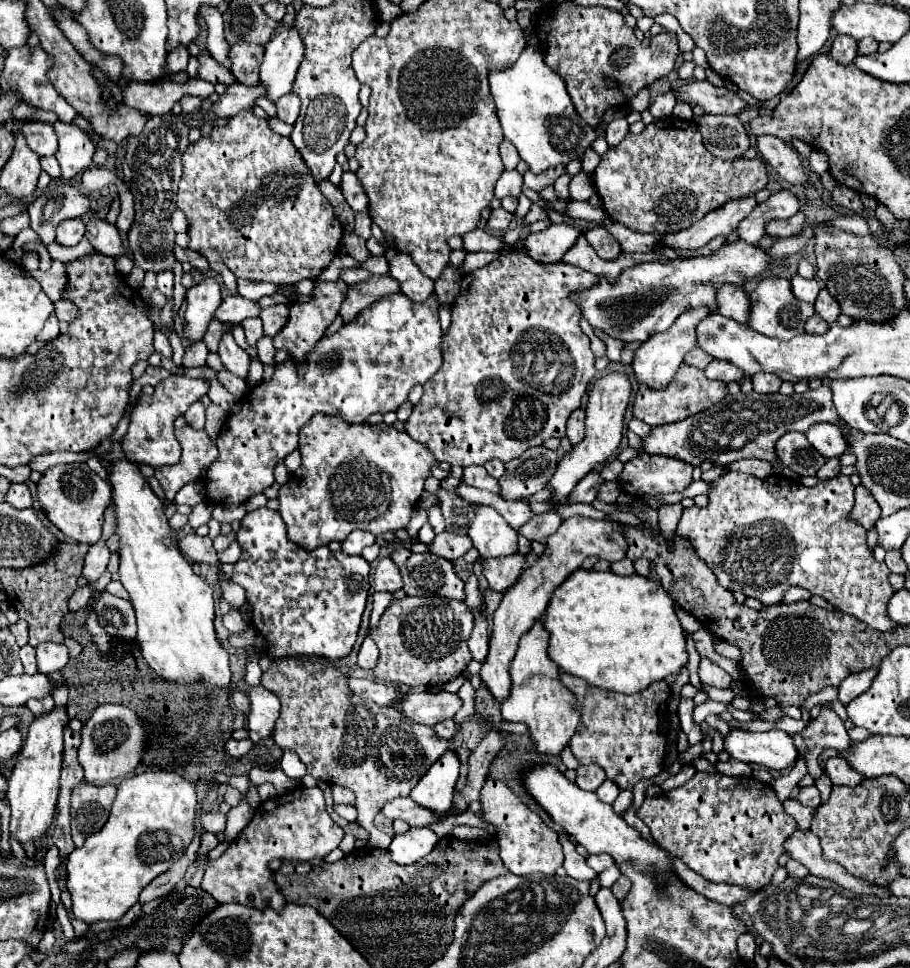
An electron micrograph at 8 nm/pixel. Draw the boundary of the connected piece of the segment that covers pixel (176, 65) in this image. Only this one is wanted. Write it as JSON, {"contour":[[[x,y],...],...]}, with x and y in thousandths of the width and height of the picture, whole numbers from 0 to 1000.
{"contour":[[[196,46],[191,53],[185,57],[185,71],[187,73],[200,73],[207,67],[207,51],[202,46]]]}

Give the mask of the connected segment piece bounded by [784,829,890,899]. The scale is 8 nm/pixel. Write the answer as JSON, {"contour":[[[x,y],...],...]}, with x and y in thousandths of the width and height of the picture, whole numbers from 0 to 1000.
{"contour":[[[877,856],[875,861],[870,861],[862,871],[862,879],[868,883],[868,887],[875,887],[877,892],[881,892],[890,900],[890,904],[912,908],[941,925],[965,925],[974,929],[978,927],[978,920],[974,916],[956,912],[952,908],[943,908],[921,892],[905,889],[901,867],[890,856],[888,858]]]}

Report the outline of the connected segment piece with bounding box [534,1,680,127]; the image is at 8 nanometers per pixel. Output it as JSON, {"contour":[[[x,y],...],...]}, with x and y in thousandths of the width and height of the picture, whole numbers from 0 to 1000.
{"contour":[[[622,1],[596,15],[589,15],[587,26],[589,34],[591,26],[598,32],[600,67],[620,82],[633,115],[651,131],[659,125],[668,111],[684,108],[684,98],[679,98],[679,94],[666,94],[666,90],[662,90],[662,77],[670,77],[670,82],[688,86],[688,94],[692,94],[692,100],[697,100],[705,90],[732,80],[741,71],[743,59],[747,55],[743,34],[727,32],[725,36],[714,38],[714,46],[703,46],[697,30],[688,26],[686,15],[677,9],[659,5],[637,7],[629,1]]]}

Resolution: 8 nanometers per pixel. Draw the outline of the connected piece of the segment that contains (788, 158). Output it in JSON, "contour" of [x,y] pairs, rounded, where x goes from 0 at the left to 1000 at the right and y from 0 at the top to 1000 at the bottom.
{"contour":[[[835,139],[831,142],[831,152],[833,152],[835,162],[844,170],[848,170],[862,187],[870,191],[886,189],[886,179],[884,179],[877,158],[868,150],[864,150],[859,144],[851,139]]]}

